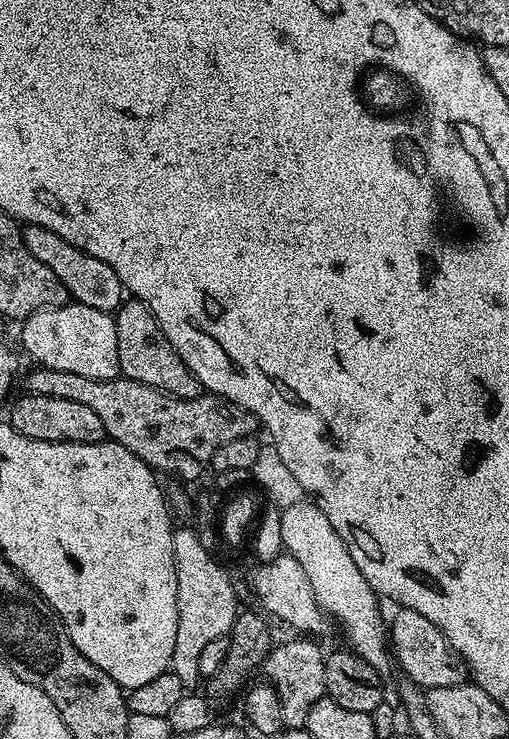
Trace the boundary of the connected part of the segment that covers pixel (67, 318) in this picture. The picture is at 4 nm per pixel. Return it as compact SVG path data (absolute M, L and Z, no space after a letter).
M69 302L60 308L41 308L23 321L20 340L39 367L82 374L82 378L114 380L120 376L116 321L109 313Z

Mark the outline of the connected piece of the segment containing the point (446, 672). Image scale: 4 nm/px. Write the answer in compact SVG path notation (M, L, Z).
M400 608L397 616L392 620L392 630L390 626L390 648L394 653L395 663L399 671L420 685L421 689L445 688L446 686L458 686L465 683L466 668L458 659L452 647L446 642L446 638L422 614L418 614L409 608Z

